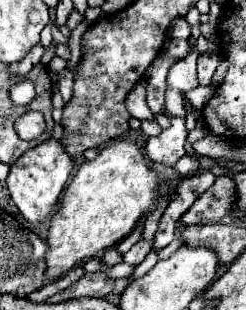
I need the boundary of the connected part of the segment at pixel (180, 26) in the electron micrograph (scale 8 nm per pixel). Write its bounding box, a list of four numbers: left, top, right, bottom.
[172,17,192,41]

